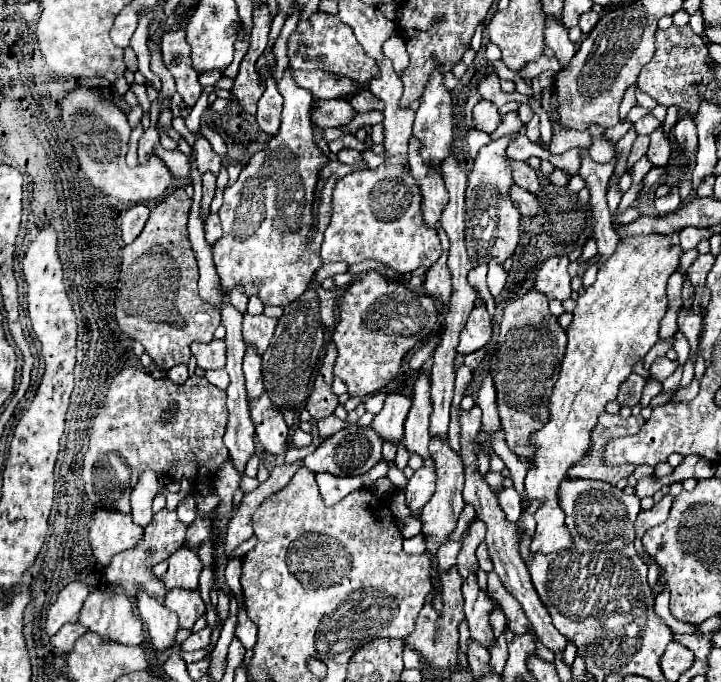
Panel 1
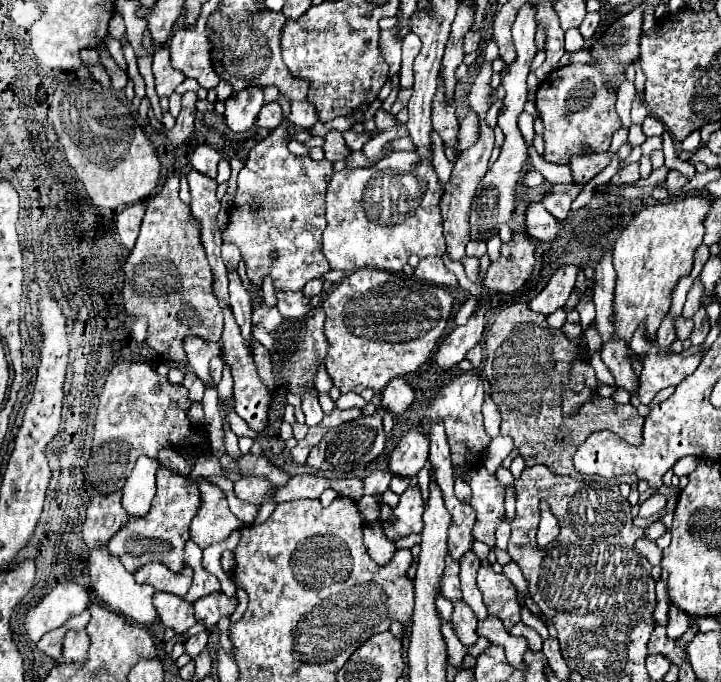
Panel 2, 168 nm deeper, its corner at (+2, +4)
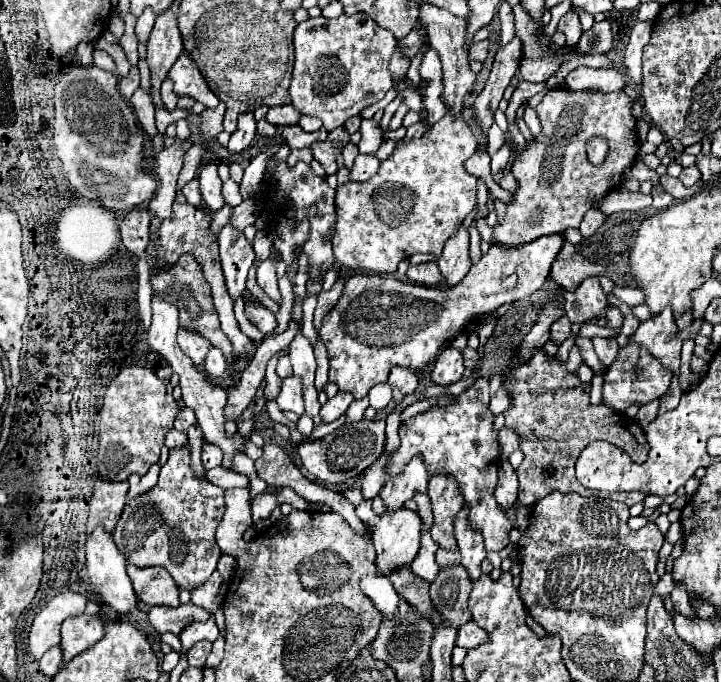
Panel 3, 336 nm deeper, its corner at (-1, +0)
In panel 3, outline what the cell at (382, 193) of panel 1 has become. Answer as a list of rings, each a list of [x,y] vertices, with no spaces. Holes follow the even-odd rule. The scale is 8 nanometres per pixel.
[[[461,116],[441,118],[431,126],[431,130],[413,142],[397,144],[395,152],[381,162],[379,172],[367,182],[345,182],[337,186],[335,206],[337,224],[333,236],[333,256],[341,268],[365,274],[393,274],[401,260],[413,254],[425,252],[433,254],[437,260],[443,252],[445,240],[451,232],[465,220],[465,216],[477,204],[477,178],[467,174],[463,162],[477,150],[477,138]]]

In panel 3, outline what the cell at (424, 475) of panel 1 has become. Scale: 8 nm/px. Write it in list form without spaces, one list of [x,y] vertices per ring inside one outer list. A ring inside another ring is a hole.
[[[363,500],[357,508],[355,508],[357,516],[369,524],[373,528],[373,546],[377,552],[377,568],[379,574],[385,576],[387,572],[391,572],[391,568],[399,568],[399,564],[409,564],[413,562],[413,558],[419,552],[419,544],[421,544],[421,530],[423,530],[423,522],[421,516],[415,510],[409,508],[399,508],[395,512],[385,510],[381,516],[373,512],[371,500]]]

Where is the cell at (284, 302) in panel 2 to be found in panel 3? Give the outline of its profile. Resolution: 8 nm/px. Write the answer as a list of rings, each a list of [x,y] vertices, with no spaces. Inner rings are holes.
[[[267,260],[257,268],[257,284],[263,288],[263,292],[275,302],[281,304],[281,294],[279,288],[275,286],[275,266]]]

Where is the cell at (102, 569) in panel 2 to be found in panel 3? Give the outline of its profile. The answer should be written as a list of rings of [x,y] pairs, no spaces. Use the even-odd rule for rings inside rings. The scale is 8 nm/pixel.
[[[95,528],[93,534],[87,538],[87,546],[85,546],[85,556],[87,556],[87,574],[89,580],[95,588],[95,592],[101,596],[105,604],[115,608],[115,612],[119,614],[129,614],[139,606],[139,598],[133,590],[133,584],[125,572],[125,556],[117,550],[115,542],[111,540],[111,534],[105,532],[105,528]]]

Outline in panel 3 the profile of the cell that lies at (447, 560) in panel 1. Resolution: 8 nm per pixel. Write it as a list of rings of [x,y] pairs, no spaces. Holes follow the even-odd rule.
[[[439,548],[437,550],[437,564],[439,568],[447,568],[447,566],[453,566],[453,564],[459,564],[459,552],[451,552],[451,550],[443,550]]]

